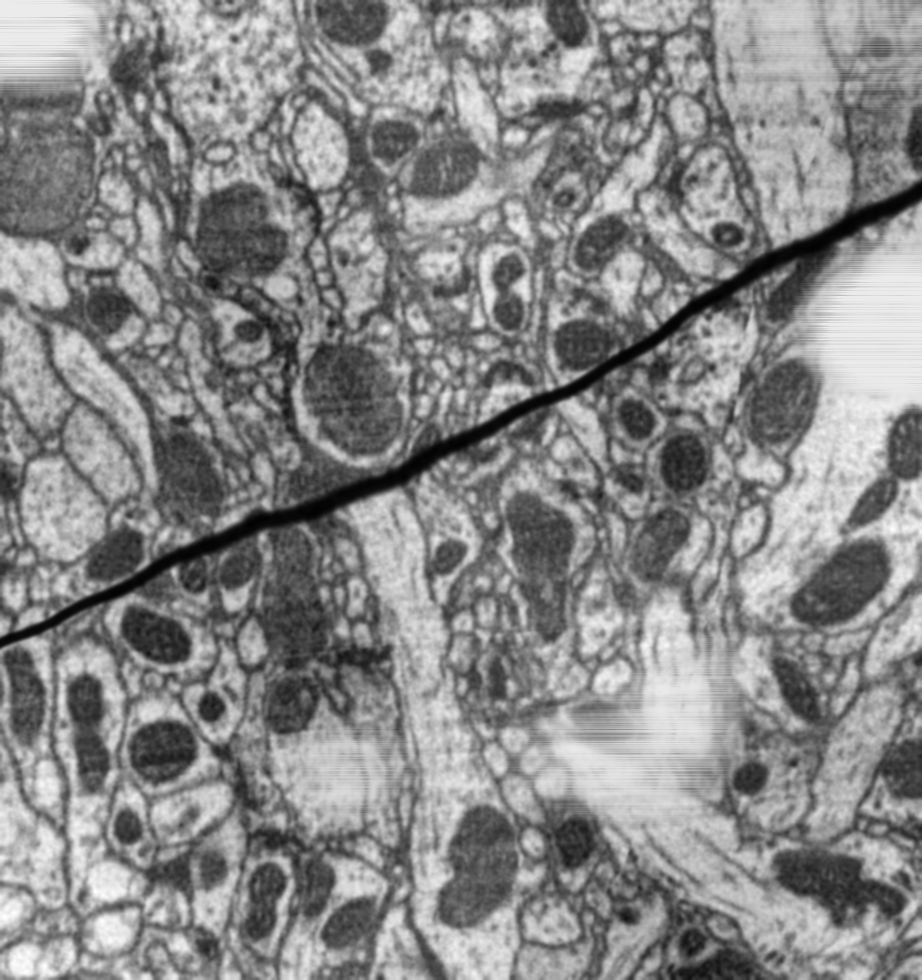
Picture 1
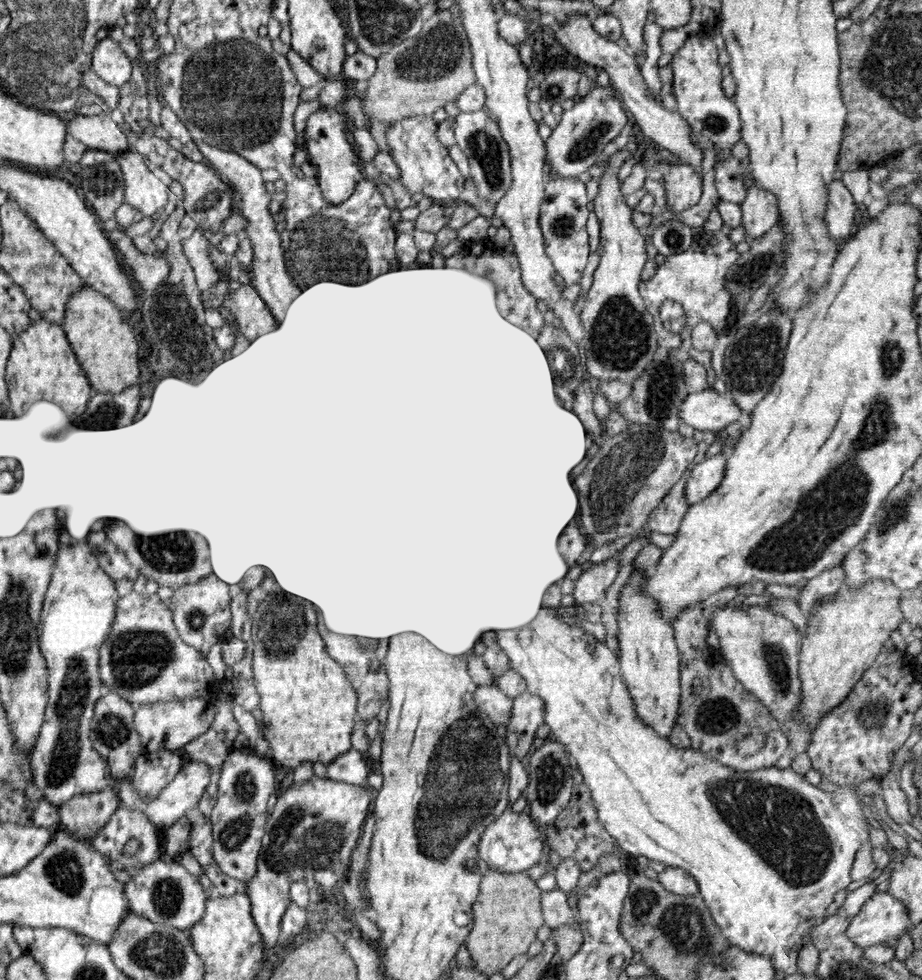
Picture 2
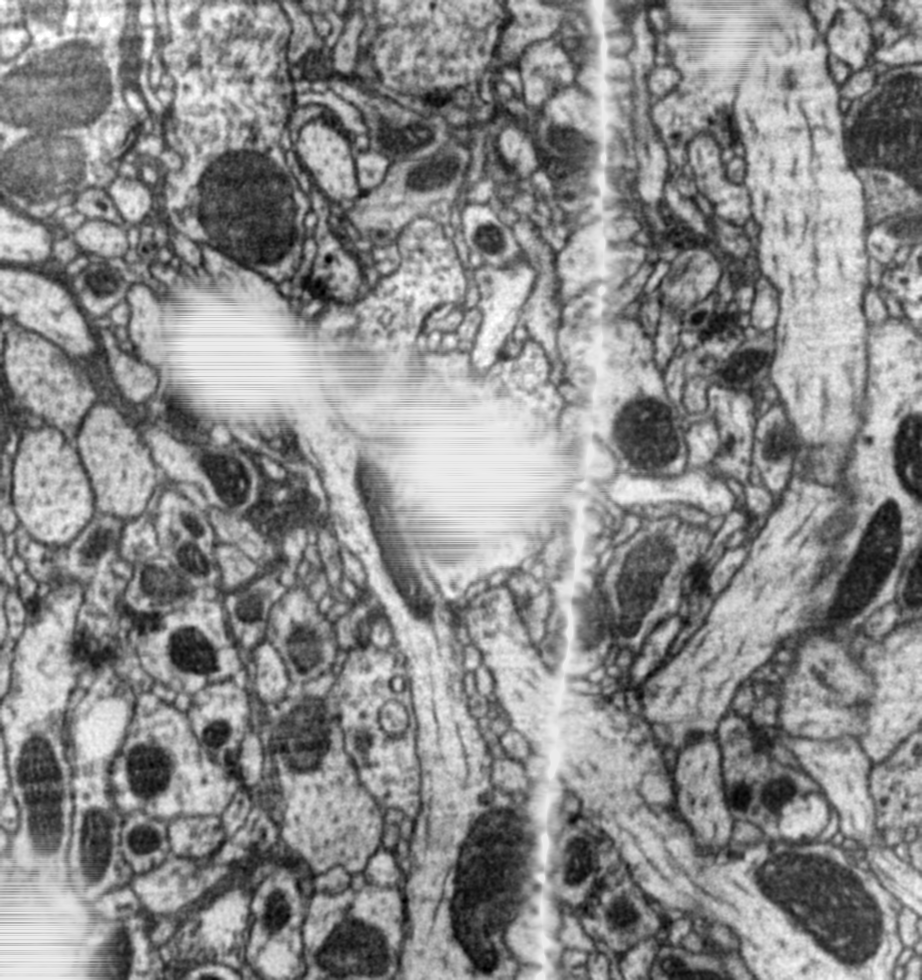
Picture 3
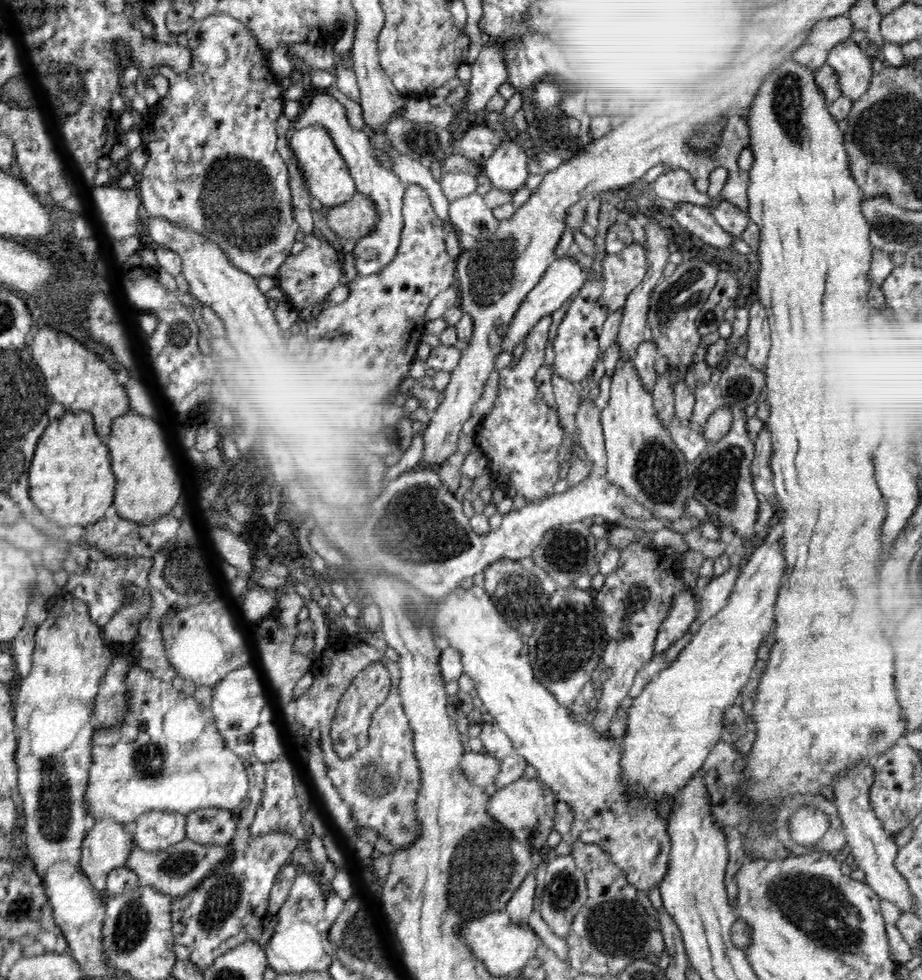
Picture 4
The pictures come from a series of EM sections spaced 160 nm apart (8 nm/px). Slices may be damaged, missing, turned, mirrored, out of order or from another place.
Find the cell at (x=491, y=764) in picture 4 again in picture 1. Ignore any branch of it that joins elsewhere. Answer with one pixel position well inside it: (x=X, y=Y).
(x=518, y=791)

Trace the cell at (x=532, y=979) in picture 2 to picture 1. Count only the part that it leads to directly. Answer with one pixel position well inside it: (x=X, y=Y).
(x=638, y=925)

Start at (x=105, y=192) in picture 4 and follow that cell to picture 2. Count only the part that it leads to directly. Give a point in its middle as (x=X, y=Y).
(x=111, y=62)

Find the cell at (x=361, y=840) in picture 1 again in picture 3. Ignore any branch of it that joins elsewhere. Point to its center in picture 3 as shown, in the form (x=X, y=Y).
(x=383, y=870)

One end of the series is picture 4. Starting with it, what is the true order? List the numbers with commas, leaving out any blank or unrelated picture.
4, 3, 2, 1

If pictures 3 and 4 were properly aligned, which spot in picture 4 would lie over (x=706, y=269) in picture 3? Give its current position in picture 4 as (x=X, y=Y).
(x=704, y=277)

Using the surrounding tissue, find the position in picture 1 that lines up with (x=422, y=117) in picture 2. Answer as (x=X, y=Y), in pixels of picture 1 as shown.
(x=436, y=243)

